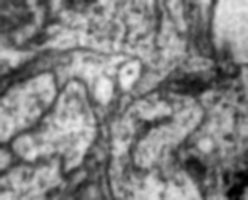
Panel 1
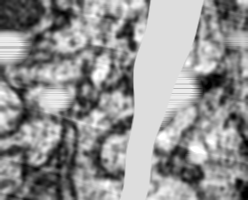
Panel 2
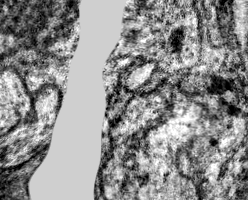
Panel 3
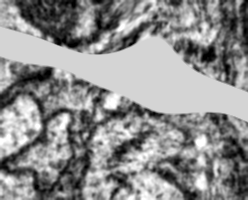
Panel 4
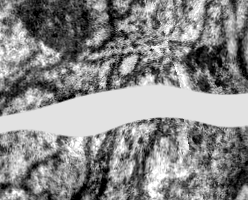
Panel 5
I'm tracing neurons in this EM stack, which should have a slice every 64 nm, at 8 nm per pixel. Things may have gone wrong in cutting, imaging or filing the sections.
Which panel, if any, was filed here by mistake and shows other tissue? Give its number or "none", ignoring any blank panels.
none

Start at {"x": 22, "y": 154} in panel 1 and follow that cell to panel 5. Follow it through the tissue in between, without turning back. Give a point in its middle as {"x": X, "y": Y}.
{"x": 61, "y": 180}

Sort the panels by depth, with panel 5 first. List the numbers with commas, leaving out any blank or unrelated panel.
5, 4, 3, 2, 1

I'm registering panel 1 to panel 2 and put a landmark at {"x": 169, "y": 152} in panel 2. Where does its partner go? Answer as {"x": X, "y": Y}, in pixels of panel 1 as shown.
{"x": 176, "y": 146}

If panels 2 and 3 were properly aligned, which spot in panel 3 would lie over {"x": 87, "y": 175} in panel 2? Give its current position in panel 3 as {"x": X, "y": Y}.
{"x": 116, "y": 179}

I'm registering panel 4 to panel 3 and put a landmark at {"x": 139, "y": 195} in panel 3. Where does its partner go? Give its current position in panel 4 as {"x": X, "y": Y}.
{"x": 117, "y": 197}

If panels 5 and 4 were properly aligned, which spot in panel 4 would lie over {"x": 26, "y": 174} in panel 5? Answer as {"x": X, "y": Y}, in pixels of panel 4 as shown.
{"x": 16, "y": 158}

